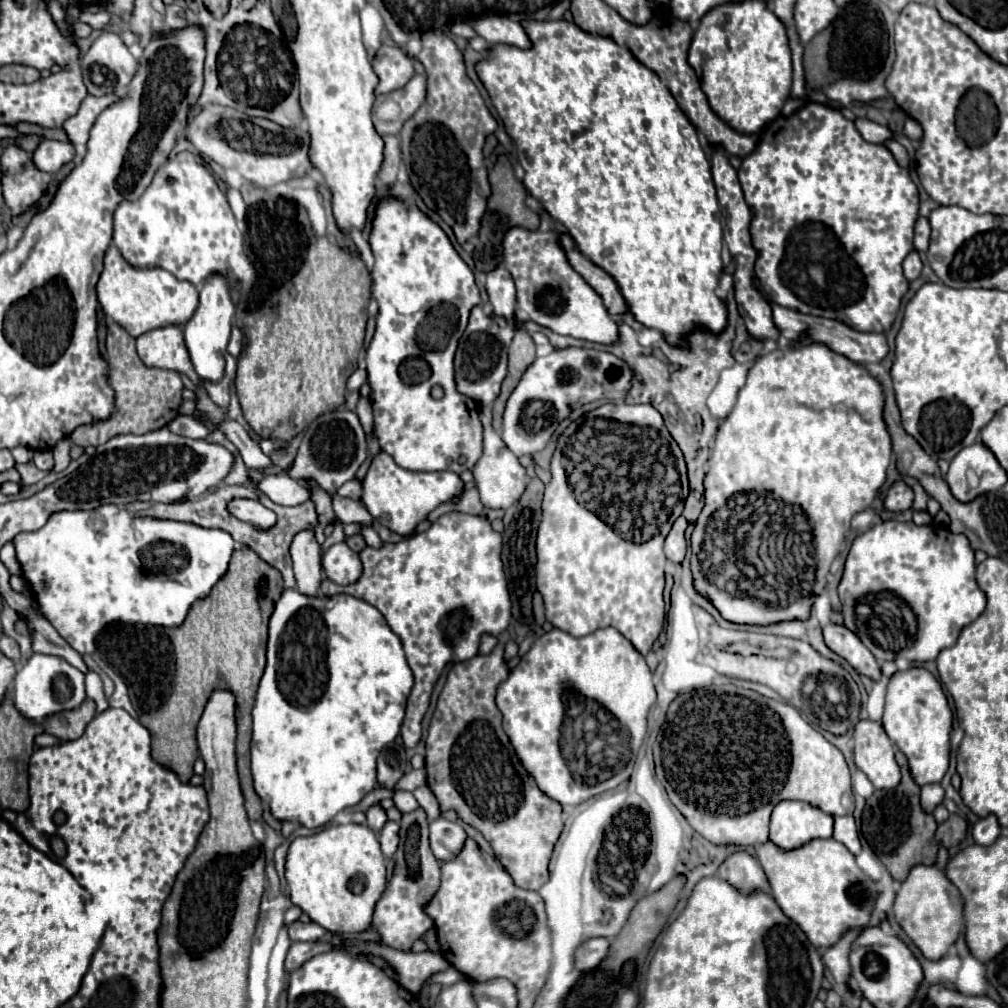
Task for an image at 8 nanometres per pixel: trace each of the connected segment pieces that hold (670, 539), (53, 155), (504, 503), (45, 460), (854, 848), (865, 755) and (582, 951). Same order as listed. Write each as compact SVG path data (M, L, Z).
M679 516L671 528L671 532L665 538L665 556L671 562L681 562L685 558L687 552L687 542L685 542L685 528L687 528L687 520L683 516Z
M43 140L31 154L31 160L37 170L55 174L63 164L73 160L75 148L71 142L53 142L53 140Z
M485 406L479 412L481 422L483 422L483 456L479 458L479 462L473 468L473 476L475 476L475 484L477 490L481 494L481 502L487 508L501 508L507 510L511 504L515 504L527 484L527 474L525 468L519 464L517 456L511 454L511 450L505 446L505 442L501 440L501 436L493 430L491 426L491 408Z
M50 449L35 450L32 461L39 470L45 470L45 472L53 470L53 454Z
M837 816L833 826L833 838L841 844L845 844L855 856L861 852L861 842L857 836L857 826L853 816Z
M859 720L855 726L855 764L879 790L899 784L901 772L895 762L895 748L883 726L873 720Z
M591 938L583 942L575 952L577 970L591 970L599 966L599 962L607 956L607 948L609 948L607 938Z

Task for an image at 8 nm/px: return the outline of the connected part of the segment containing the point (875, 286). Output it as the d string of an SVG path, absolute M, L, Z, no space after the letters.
M809 102L797 114L779 116L763 130L757 148L747 158L743 158L743 162L741 162L739 182L741 182L741 188L745 192L747 204L755 212L755 218L751 222L753 246L759 252L759 258L755 264L755 276L759 280L761 290L769 296L769 300L773 304L779 304L783 308L791 308L791 310L801 312L801 314L831 318L831 320L843 322L849 328L859 330L859 332L885 332L887 328L891 328L891 324L899 312L901 298L909 290L909 282L903 276L901 262L913 250L913 226L919 218L919 190L913 184L909 172L895 162L893 154L885 146L871 144L871 142L863 140L859 130L855 130L855 124L851 120L845 120L839 110L833 110L833 108L819 104L819 102Z

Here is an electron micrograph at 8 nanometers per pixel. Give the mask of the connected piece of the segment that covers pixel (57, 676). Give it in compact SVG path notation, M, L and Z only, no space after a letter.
M33 654L15 674L13 680L13 702L17 710L33 720L41 722L47 718L47 714L55 714L59 710L73 710L79 708L85 700L85 684L83 684L83 672L71 666L67 660L51 654Z

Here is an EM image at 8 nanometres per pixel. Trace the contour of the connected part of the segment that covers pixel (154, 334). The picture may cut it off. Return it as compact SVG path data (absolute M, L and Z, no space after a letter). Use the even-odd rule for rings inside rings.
M177 324L149 330L137 338L137 352L147 366L167 368L187 374L197 384L189 350L183 342L183 328Z

